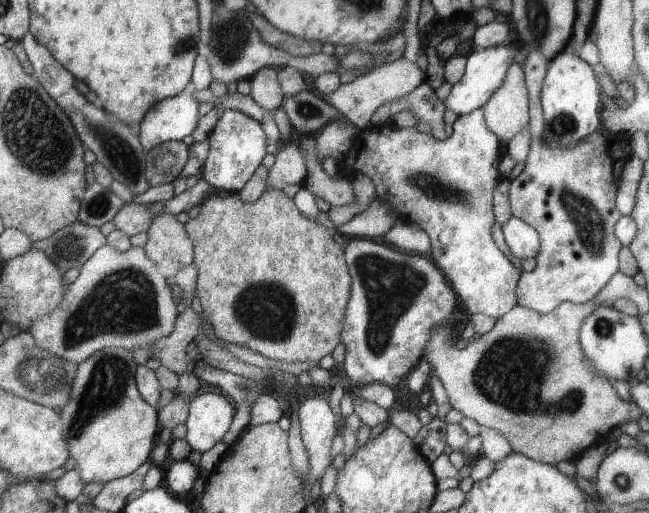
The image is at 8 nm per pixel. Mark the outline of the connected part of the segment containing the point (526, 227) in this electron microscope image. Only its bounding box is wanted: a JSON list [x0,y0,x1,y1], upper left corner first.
[502,217,541,258]

